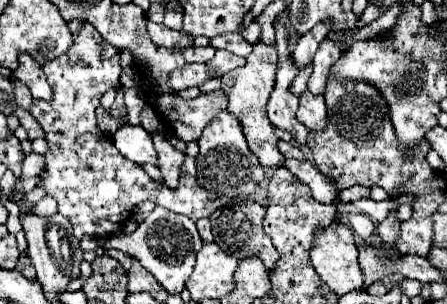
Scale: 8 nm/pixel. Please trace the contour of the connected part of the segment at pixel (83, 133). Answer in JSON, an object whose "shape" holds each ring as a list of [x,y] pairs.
{"shape":[[[72,20],[68,22],[68,28],[72,32],[74,44],[68,50],[66,56],[60,56],[58,60],[50,60],[48,64],[44,64],[44,74],[48,78],[48,84],[52,86],[52,100],[44,102],[44,100],[34,100],[34,106],[28,108],[28,112],[38,120],[38,124],[44,130],[44,140],[48,142],[48,150],[44,154],[46,158],[46,168],[42,174],[42,186],[44,190],[56,198],[58,202],[58,212],[62,216],[66,216],[74,228],[74,236],[82,238],[86,234],[90,236],[102,236],[102,234],[116,234],[122,230],[126,218],[130,218],[134,206],[138,206],[144,200],[152,200],[156,206],[164,206],[176,214],[184,214],[190,220],[198,222],[200,218],[210,218],[212,212],[216,208],[220,208],[218,196],[212,192],[204,192],[200,190],[200,184],[196,184],[196,160],[194,158],[186,158],[180,166],[180,184],[176,190],[168,188],[166,184],[158,184],[156,180],[152,180],[140,166],[132,164],[130,160],[124,160],[124,156],[120,156],[120,152],[116,152],[112,138],[106,136],[98,124],[96,124],[96,116],[94,110],[100,104],[100,98],[104,96],[104,92],[108,92],[110,88],[120,88],[120,48],[110,46],[98,32],[96,28],[92,28],[92,24],[84,22],[84,20]]]}

